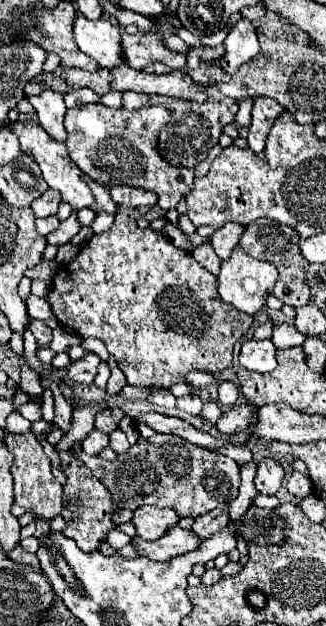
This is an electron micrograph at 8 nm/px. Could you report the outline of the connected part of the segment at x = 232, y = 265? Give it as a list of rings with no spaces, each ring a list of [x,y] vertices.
[[[235,248],[231,258],[221,264],[219,296],[223,298],[223,302],[235,306],[239,312],[255,316],[265,306],[265,300],[273,292],[275,282],[277,282],[277,268],[271,262],[249,258],[241,248]]]

